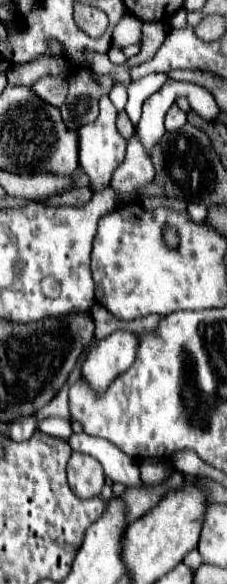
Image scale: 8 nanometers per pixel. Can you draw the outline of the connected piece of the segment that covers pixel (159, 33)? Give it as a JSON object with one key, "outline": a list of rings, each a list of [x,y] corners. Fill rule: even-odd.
{"outline":[[[144,22],[142,32],[144,32],[144,36],[142,36],[140,52],[128,60],[130,68],[134,68],[140,62],[146,62],[154,56],[154,52],[158,50],[158,46],[164,42],[164,38],[168,34],[168,28],[166,28],[166,22]]]}

